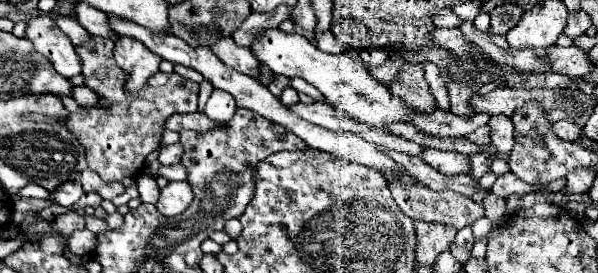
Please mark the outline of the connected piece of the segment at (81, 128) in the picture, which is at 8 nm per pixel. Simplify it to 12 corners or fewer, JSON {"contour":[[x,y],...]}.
{"contour":[[111,39],[77,47],[107,111],[71,113],[89,169],[137,177],[173,113],[197,111],[199,83],[157,73],[123,89]]}

